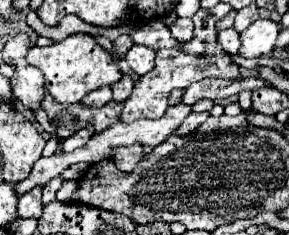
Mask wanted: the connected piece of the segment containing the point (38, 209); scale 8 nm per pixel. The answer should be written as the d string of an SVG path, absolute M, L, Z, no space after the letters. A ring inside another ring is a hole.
M33 188L31 192L23 194L17 204L17 212L21 218L39 218L43 212L43 202L41 202L41 188Z

